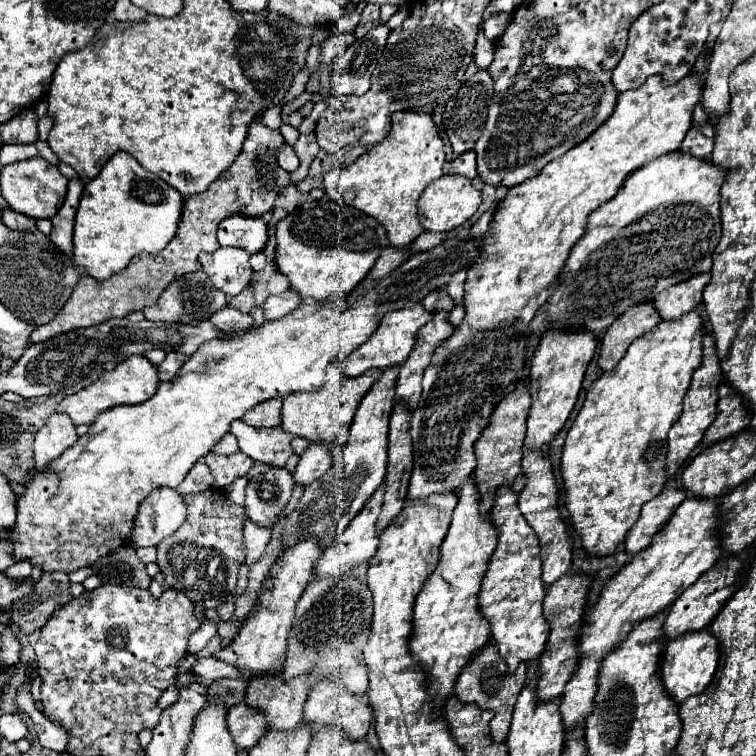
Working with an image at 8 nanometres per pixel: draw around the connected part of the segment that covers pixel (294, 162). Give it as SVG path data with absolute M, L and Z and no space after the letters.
M282 144L282 146L276 150L274 158L276 158L276 164L278 164L282 170L288 170L288 172L294 172L294 170L300 166L300 160L298 160L294 148L288 146L288 144Z

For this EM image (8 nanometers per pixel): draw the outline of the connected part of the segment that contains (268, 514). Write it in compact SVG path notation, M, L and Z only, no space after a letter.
M268 468L268 472L250 478L244 504L246 516L262 528L272 528L286 508L292 488L294 480L286 468Z

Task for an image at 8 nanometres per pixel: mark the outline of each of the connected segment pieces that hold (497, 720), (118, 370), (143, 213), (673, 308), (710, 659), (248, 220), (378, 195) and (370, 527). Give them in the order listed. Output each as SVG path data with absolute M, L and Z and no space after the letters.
M486 644L468 664L466 668L460 672L460 678L458 678L458 686L460 690L456 692L456 696L462 700L462 702L476 702L480 708L484 710L494 710L496 716L492 718L490 722L490 728L492 728L492 738L496 742L502 742L506 740L508 736L508 730L510 730L510 720L512 720L512 712L514 712L514 704L516 704L516 698L518 698L518 692L522 688L516 688L514 680L506 680L508 676L502 676L506 672L506 660L498 654L498 646L496 644Z
M130 356L130 358L122 360L114 370L104 372L96 382L92 382L84 390L80 390L72 396L66 396L58 404L56 410L68 414L76 426L78 424L92 424L94 418L108 408L114 408L120 404L138 404L138 402L148 400L156 392L158 382L160 382L158 368L146 356Z
M116 152L106 166L102 168L102 172L86 182L84 186L84 194L78 206L78 214L76 214L76 224L74 224L74 262L76 266L96 278L96 280L108 280L112 274L118 274L120 270L124 270L130 260L142 252L146 254L158 254L160 250L164 250L170 240L174 238L180 218L182 218L182 204L184 204L184 196L174 190L172 186L168 186L164 180L160 180L156 174L148 172L146 168L140 166L140 162L126 154L126 152Z
M702 272L702 276L692 276L690 280L684 280L674 288L666 288L666 292L660 292L656 296L656 308L662 320L680 318L686 312L694 310L702 302L702 292L710 282L710 278L712 278L712 272Z
M708 630L688 632L688 634L682 634L676 640L670 640L666 644L664 660L662 660L662 682L668 690L668 694L676 702L684 702L690 696L702 694L704 688L710 684L714 672L716 672L718 658L720 658L718 640L714 640L714 634L708 632Z
M232 214L226 220L222 220L218 228L218 242L220 246L236 246L244 248L250 254L260 252L266 246L268 232L266 232L266 220L262 216L240 216Z
M410 110L394 112L390 124L392 128L386 140L372 146L350 166L328 172L322 186L332 200L346 202L368 216L374 216L380 224L386 224L390 244L404 248L424 230L418 220L418 198L430 182L444 176L442 166L446 162L446 152L430 114Z
M380 484L376 488L376 492L372 494L372 498L364 504L364 508L356 514L356 518L346 526L346 530L326 548L322 560L318 560L316 568L314 568L314 576L342 576L346 572L350 572L352 566L370 560L378 546L380 546L380 538L378 538L378 516L380 516L380 508L382 508L382 500L384 500L384 484Z

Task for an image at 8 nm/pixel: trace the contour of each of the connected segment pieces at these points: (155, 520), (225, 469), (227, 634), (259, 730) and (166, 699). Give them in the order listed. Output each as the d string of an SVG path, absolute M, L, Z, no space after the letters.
M160 488L152 492L148 500L142 502L138 514L138 528L134 528L130 546L146 548L156 546L162 538L174 534L186 520L184 498L170 488Z
M210 452L204 460L206 460L212 476L216 478L216 482L220 486L228 486L236 478L246 476L250 472L250 468L254 466L254 460L250 456L246 456L246 454L242 454L242 452L234 452L230 456Z
M218 620L218 636L222 638L224 646L228 646L234 640L238 628L240 628L240 622L220 622Z
M240 702L228 710L228 730L238 750L250 750L266 730L266 716Z
M176 685L166 689L158 700L158 706L162 709L172 706L179 697L179 691L177 689Z

